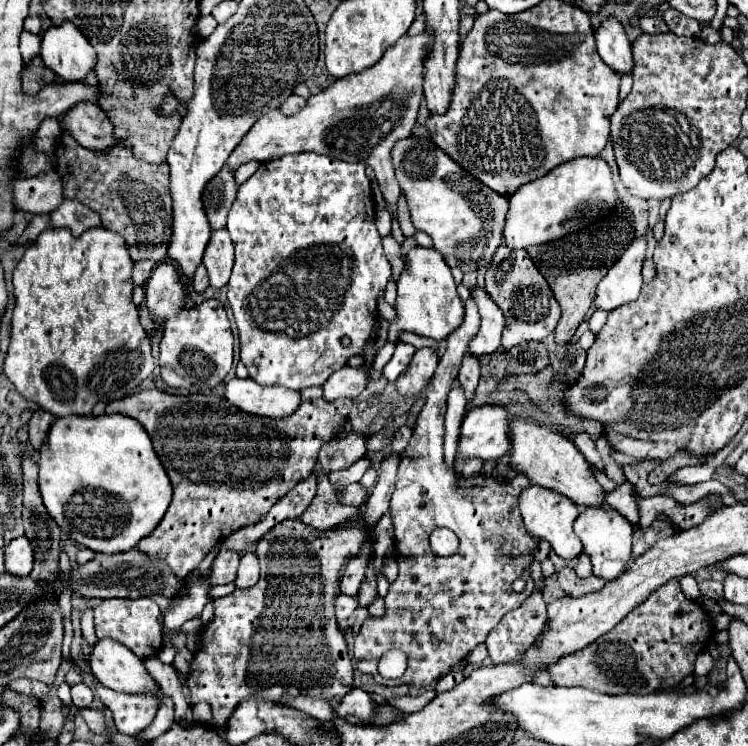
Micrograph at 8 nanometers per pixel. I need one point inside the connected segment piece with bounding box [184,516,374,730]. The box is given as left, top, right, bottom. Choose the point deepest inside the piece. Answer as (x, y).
(279, 638)

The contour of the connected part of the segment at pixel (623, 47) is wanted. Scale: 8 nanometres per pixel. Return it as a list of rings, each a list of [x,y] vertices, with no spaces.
[[[614,16],[604,18],[604,22],[594,30],[594,38],[596,38],[598,54],[608,66],[612,66],[620,74],[632,72],[630,40],[622,24]]]

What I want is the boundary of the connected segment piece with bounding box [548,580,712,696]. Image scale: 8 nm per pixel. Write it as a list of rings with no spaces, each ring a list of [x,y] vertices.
[[[670,580],[652,592],[636,610],[632,610],[618,626],[614,626],[608,634],[602,634],[592,646],[578,650],[576,654],[566,654],[560,662],[548,666],[548,674],[552,676],[556,686],[580,686],[606,694],[652,694],[656,690],[668,690],[678,686],[686,676],[694,672],[694,660],[698,652],[704,650],[712,636],[710,616],[692,600],[686,600],[682,594],[680,582]]]

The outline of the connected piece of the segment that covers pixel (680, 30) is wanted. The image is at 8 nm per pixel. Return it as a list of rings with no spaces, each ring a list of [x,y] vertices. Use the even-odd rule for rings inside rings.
[[[669,8],[662,16],[669,31],[674,32],[676,36],[690,36],[690,38],[698,38],[700,36],[700,26],[696,20],[680,14],[678,10]]]

